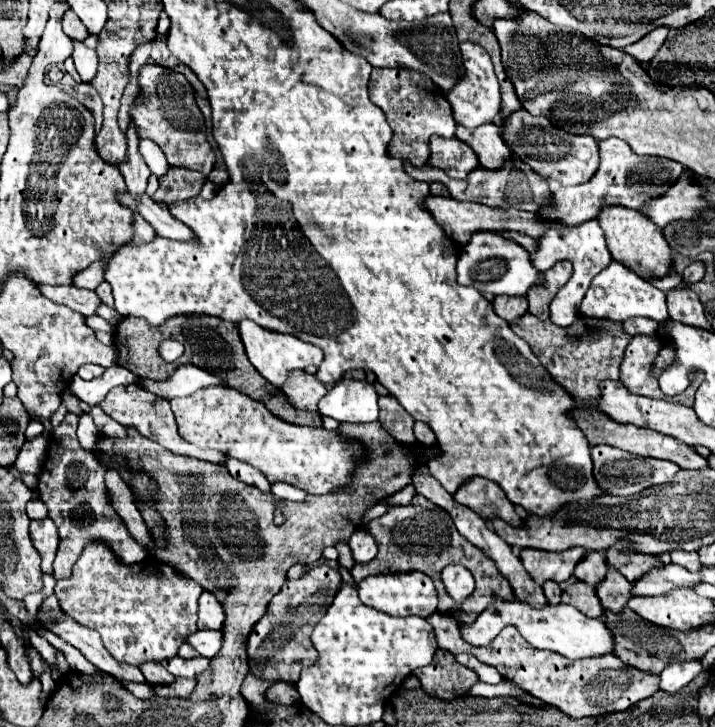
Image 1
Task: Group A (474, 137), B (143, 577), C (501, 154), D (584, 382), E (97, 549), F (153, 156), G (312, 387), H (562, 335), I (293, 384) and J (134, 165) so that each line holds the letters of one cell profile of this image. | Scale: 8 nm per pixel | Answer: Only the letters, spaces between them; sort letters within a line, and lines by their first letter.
A C
B E
D H
F
G I
J

